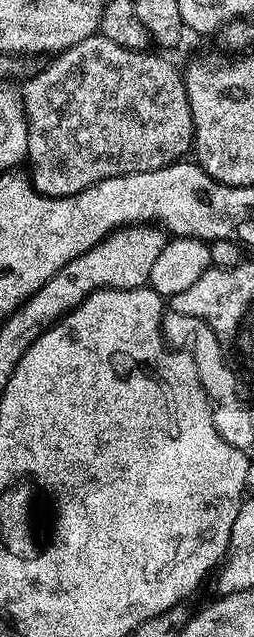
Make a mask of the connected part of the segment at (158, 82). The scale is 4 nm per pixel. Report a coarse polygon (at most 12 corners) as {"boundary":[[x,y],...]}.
{"boundary":[[99,32],[20,91],[49,198],[190,153],[185,79]]}

